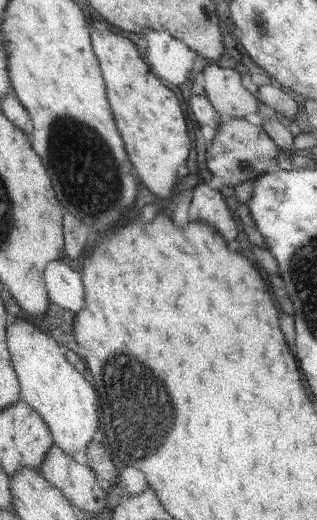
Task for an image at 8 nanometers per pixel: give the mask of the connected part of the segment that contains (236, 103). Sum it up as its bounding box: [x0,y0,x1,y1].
[201,62,259,119]

